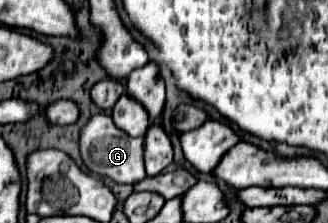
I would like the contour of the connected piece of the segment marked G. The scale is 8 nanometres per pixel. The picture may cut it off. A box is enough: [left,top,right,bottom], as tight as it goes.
[80,113,146,183]

